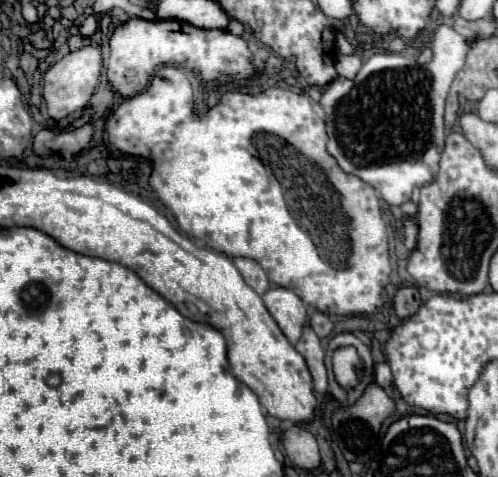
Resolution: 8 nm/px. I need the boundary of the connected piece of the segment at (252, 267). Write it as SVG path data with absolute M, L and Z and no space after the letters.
M235 257L233 259L235 267L239 269L241 277L247 281L247 285L251 289L255 289L255 293L263 295L267 289L269 289L269 279L267 279L267 273L263 273L263 269L259 267L257 261L251 261L247 257Z

